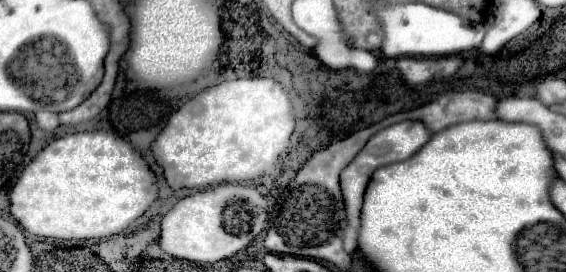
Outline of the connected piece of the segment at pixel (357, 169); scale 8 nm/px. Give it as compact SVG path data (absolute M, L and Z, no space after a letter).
M406 120L406 122L392 124L392 126L376 132L366 142L366 146L360 150L360 154L356 154L356 158L342 170L342 174L340 174L340 190L344 190L344 210L348 214L348 218L346 218L348 224L346 224L346 230L344 230L344 250L348 254L352 254L356 250L362 196L364 196L364 190L366 190L366 184L368 184L372 172L376 168L380 168L380 166L408 160L416 150L420 150L420 146L424 146L424 142L428 142L428 136L432 136L432 132L420 120Z

